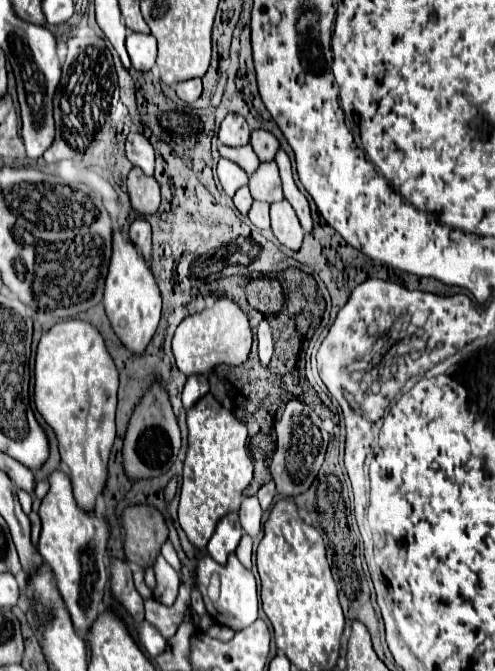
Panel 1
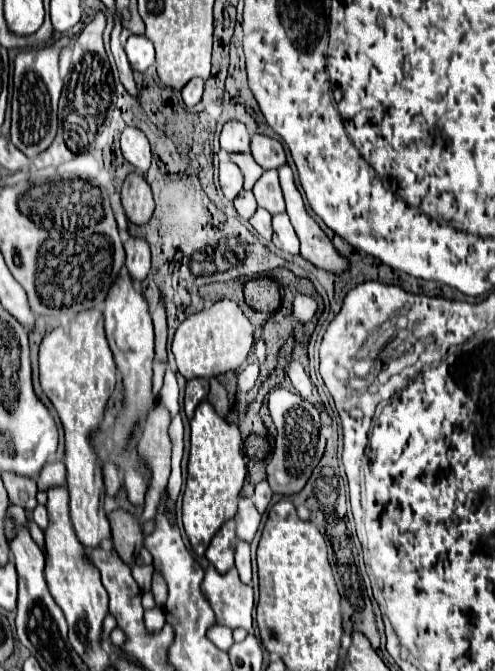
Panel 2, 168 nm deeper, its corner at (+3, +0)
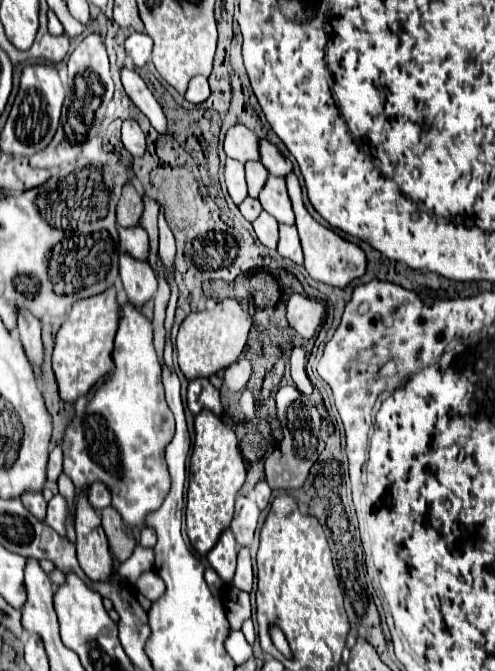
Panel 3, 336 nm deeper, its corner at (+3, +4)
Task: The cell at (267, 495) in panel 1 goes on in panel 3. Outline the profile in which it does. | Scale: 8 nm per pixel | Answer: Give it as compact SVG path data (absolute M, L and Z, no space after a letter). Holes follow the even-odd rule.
M265 480L257 482L257 486L255 486L255 490L253 490L253 500L257 502L257 506L259 506L261 510L269 504L269 500L271 500L271 488L269 488L269 484L267 484Z

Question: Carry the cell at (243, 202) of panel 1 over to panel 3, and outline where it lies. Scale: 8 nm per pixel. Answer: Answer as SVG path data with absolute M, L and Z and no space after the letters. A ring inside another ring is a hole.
M245 198L241 204L239 204L239 210L241 210L241 214L249 220L249 222L253 222L259 214L261 214L261 204L259 204L259 200L257 198Z

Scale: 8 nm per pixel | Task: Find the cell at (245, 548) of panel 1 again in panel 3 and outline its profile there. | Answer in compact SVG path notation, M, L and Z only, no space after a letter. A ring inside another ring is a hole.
M239 548L237 554L237 572L233 578L235 586L251 592L251 584L253 584L253 570L251 570L251 558L249 558L249 548Z

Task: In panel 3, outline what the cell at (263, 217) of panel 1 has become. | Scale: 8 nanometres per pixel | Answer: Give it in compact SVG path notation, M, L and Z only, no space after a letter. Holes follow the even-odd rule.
M261 212L259 218L253 222L253 230L257 234L257 238L267 246L267 248L275 248L277 246L277 220L267 214L267 212Z

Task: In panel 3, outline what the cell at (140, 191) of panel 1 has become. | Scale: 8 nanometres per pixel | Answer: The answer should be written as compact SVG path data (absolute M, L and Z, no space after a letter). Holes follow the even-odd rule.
M127 182L117 202L117 222L121 226L137 226L141 216L143 216L143 198L135 190L135 186Z

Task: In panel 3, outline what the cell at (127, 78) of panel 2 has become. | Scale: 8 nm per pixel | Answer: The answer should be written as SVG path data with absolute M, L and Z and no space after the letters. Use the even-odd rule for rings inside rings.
M121 68L121 82L123 82L123 88L125 88L127 96L149 118L151 126L157 132L165 132L165 122L167 122L165 114L163 114L159 102L155 100L155 96L151 94L151 90L147 88L147 84L139 78L139 74L135 74L135 70Z

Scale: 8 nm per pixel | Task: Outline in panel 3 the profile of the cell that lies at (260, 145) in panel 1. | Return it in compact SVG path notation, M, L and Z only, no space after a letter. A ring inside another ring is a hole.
M259 140L259 154L261 154L261 162L263 162L263 166L269 170L269 174L273 174L273 176L285 176L285 174L289 174L291 170L293 170L293 164L291 164L291 160L287 160L281 152L279 152L279 148L273 144L273 142L269 142L269 140Z

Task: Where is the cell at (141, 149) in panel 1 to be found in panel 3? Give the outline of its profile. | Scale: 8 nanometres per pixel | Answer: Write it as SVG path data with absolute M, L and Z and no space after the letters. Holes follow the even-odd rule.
M125 120L123 122L121 138L123 138L123 146L127 148L129 154L133 154L135 158L145 154L145 134L135 120Z

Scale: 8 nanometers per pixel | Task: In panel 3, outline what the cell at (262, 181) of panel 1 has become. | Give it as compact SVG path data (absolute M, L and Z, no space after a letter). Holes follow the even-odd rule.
M269 176L265 188L259 194L259 202L265 212L269 212L281 224L293 224L293 210L289 206L289 196L285 180L281 176Z

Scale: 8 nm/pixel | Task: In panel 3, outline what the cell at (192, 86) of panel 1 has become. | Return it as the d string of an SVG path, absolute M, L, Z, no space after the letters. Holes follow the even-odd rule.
M195 76L191 78L189 82L189 88L185 92L185 98L191 102L191 104L201 104L209 98L209 84L207 84L207 78L205 76Z

